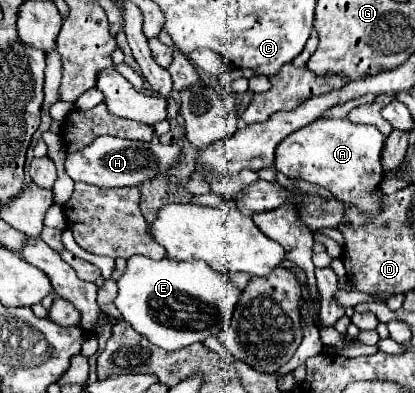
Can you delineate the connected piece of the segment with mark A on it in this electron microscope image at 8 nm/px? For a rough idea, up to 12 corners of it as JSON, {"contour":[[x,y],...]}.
{"contour":[[320,119],[276,147],[276,169],[380,211],[384,135]]}

